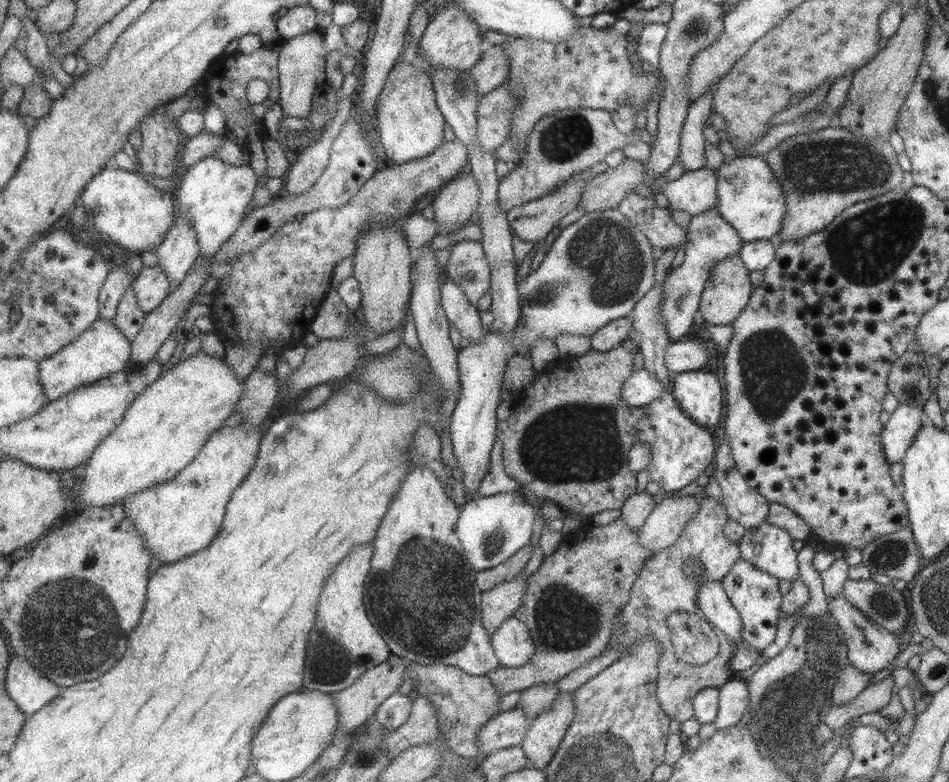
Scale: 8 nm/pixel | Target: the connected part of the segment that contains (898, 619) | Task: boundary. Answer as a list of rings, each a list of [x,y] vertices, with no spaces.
[[[847,579],[843,583],[842,595],[851,607],[885,630],[895,633],[909,620],[911,588],[913,588],[913,579],[907,582],[901,591],[871,579]]]

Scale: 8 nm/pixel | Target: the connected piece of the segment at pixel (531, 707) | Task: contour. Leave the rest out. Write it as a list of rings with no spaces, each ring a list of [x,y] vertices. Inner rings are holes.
[[[540,682],[525,688],[523,695],[517,701],[515,707],[521,707],[528,720],[533,720],[550,707],[551,701],[559,694],[555,682]]]

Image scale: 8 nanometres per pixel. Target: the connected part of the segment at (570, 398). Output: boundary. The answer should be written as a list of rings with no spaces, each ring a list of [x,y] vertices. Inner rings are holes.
[[[625,340],[619,347],[611,349],[607,352],[599,352],[595,350],[589,350],[582,356],[573,358],[567,366],[569,368],[555,368],[555,372],[548,371],[547,374],[542,372],[536,372],[534,379],[530,381],[530,385],[527,386],[527,390],[524,390],[523,402],[521,404],[514,404],[512,406],[513,413],[509,415],[509,418],[505,421],[500,421],[497,424],[497,435],[496,440],[499,440],[502,444],[502,464],[503,470],[507,477],[519,482],[520,486],[525,486],[531,492],[534,492],[535,496],[551,500],[560,507],[567,514],[581,513],[588,518],[595,513],[606,511],[607,509],[616,509],[625,502],[625,499],[635,493],[635,475],[633,472],[629,472],[627,468],[627,453],[629,449],[638,442],[638,430],[636,424],[640,421],[640,418],[645,414],[645,408],[643,407],[630,407],[619,398],[621,393],[621,387],[624,381],[630,377],[633,371],[633,357],[638,349],[631,340]]]

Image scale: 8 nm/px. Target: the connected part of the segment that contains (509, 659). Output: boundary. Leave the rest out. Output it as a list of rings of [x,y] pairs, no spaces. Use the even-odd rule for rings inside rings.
[[[511,617],[504,620],[491,635],[492,647],[500,666],[516,668],[530,662],[536,652],[534,640],[523,621]]]

